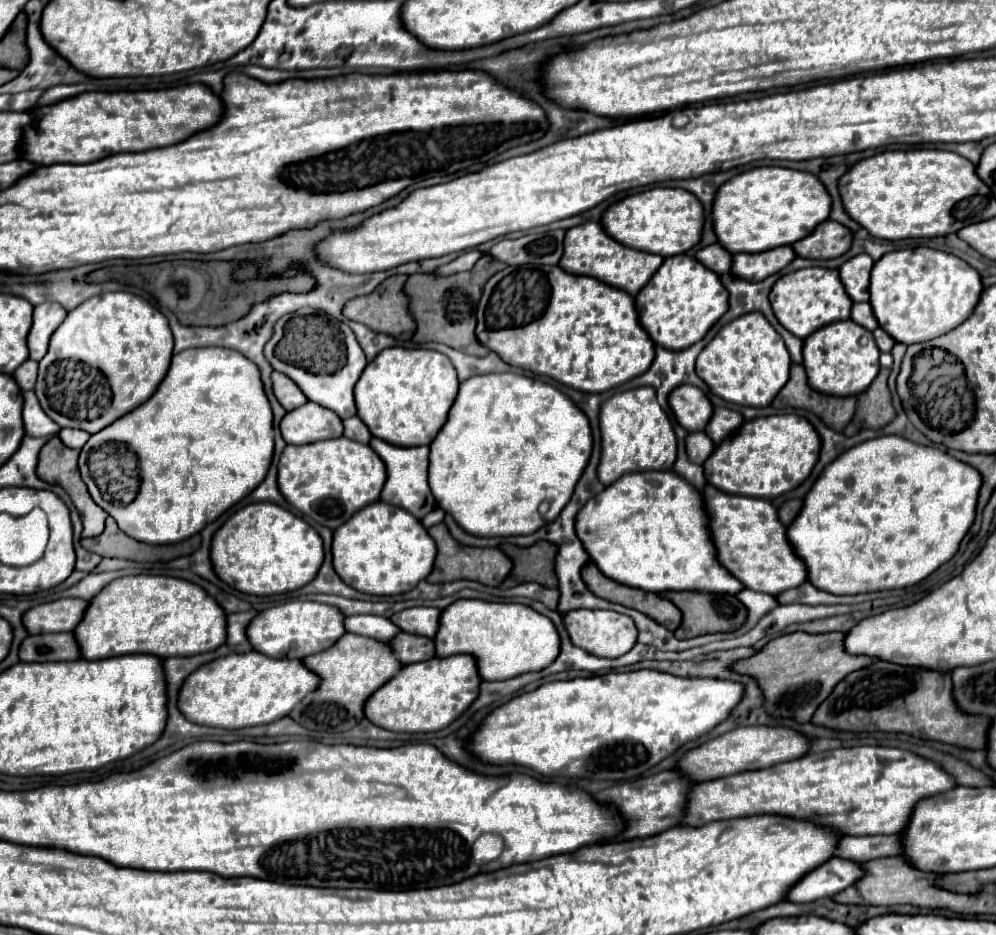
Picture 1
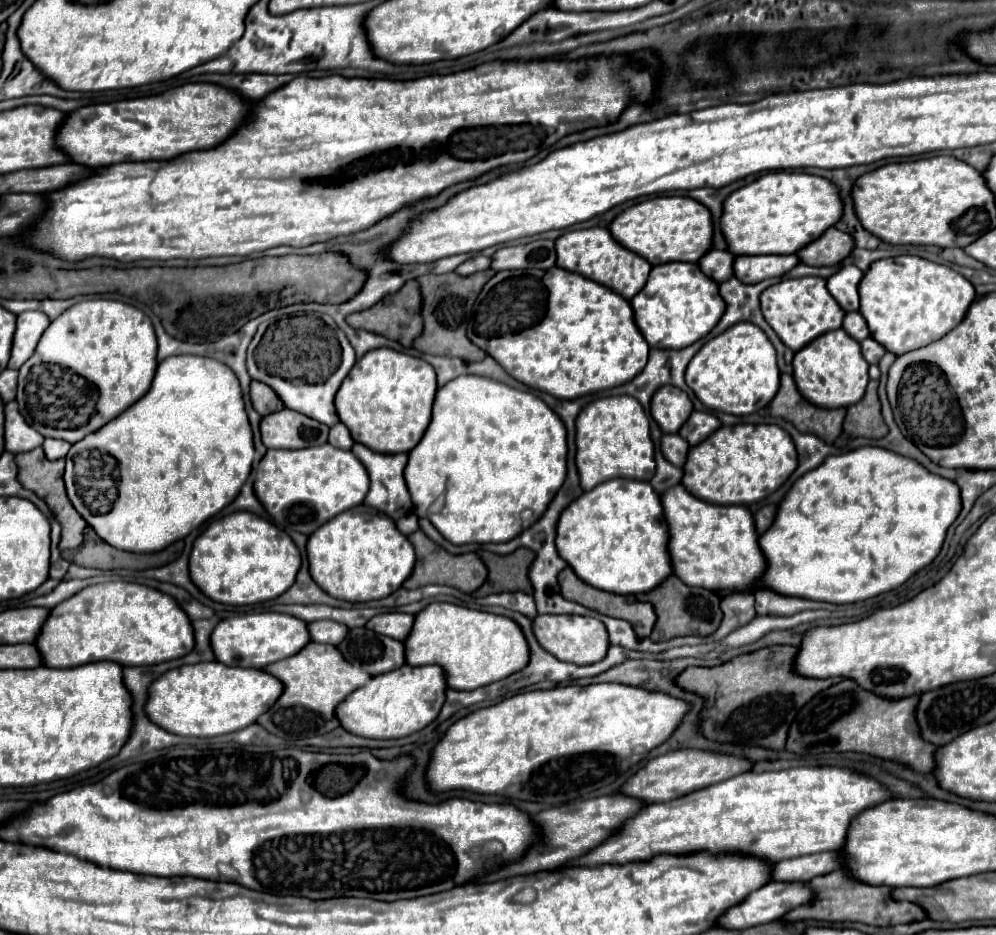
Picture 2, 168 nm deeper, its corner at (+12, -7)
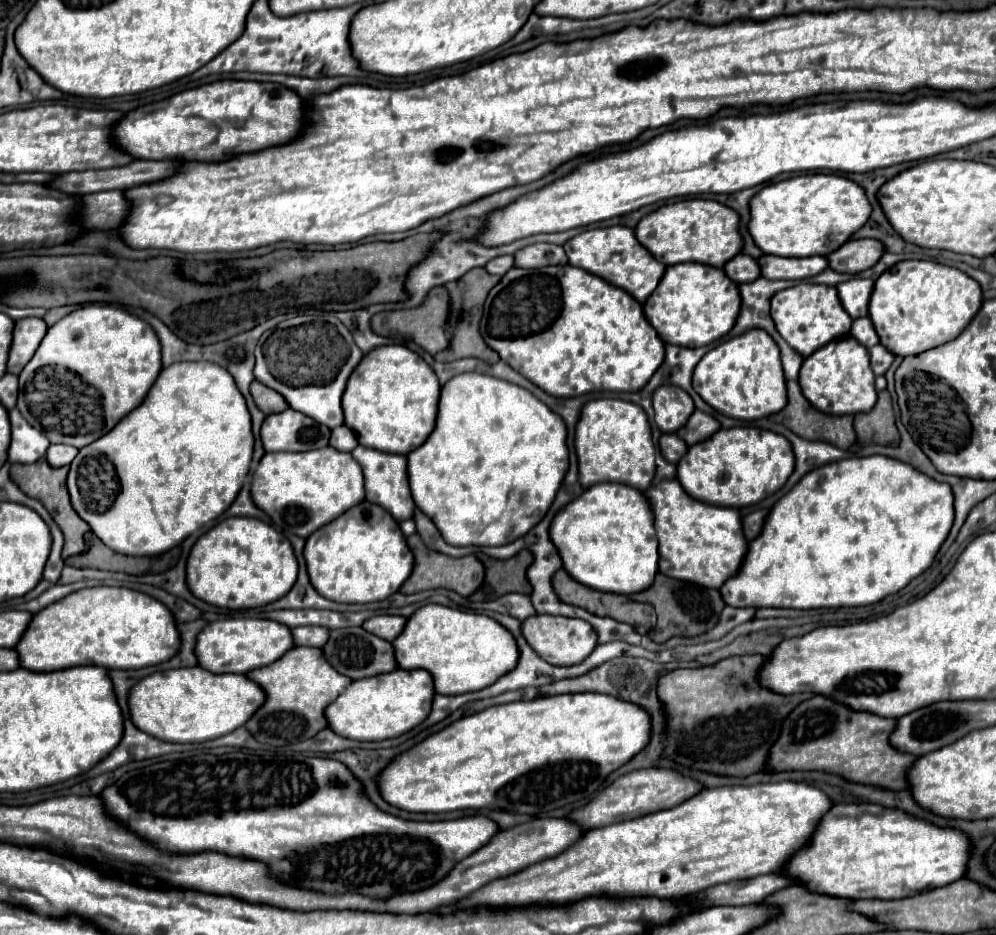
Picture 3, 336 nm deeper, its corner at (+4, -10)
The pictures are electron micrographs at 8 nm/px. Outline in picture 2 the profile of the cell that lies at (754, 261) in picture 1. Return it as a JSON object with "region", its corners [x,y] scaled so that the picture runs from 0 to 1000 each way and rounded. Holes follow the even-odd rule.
{"region":[[[743,273],[737,279],[737,294],[747,303],[763,303],[773,296],[785,296],[803,281],[801,273]]]}

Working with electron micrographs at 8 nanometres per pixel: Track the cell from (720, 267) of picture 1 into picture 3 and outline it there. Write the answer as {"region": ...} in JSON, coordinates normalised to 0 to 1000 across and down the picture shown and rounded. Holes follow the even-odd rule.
{"region":[[[739,272],[735,278],[731,278],[727,282],[727,291],[729,295],[739,302],[739,304],[745,304],[745,302],[755,302],[763,295],[763,287],[761,287],[761,280],[749,272]]]}

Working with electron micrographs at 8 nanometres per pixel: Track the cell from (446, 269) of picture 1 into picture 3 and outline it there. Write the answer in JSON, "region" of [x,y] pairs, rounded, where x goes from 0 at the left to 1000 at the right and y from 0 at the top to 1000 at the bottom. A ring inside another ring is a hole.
{"region":[[[500,274],[498,278],[492,278],[486,287],[488,287],[488,291],[492,291],[492,293],[504,295],[504,293],[510,291],[514,284],[516,284],[516,276],[514,276],[514,274]]]}

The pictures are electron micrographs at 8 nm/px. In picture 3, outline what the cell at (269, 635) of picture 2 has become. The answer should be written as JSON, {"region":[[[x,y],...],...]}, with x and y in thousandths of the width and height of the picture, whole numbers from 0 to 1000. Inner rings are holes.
{"region":[[[231,661],[211,665],[197,684],[197,702],[203,714],[215,721],[235,719],[249,721],[261,712],[269,712],[293,695],[293,674],[281,665],[265,661]]]}

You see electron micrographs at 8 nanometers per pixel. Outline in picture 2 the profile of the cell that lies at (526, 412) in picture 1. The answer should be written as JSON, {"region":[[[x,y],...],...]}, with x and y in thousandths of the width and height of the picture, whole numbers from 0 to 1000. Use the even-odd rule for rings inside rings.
{"region":[[[462,401],[440,414],[434,450],[424,472],[410,484],[406,512],[418,551],[432,555],[448,579],[456,583],[506,581],[522,572],[526,561],[538,559],[538,553],[546,549],[550,536],[566,517],[568,482],[568,457],[544,427],[490,403]],[[530,544],[532,553],[526,557],[524,549]]]}

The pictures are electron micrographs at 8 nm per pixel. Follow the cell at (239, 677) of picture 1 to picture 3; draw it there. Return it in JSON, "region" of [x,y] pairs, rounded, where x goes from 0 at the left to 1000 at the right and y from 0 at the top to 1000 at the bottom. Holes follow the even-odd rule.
{"region":[[[201,712],[155,719],[141,727],[129,744],[133,772],[167,794],[207,794],[245,776],[265,753],[265,738],[245,721],[213,721]]]}

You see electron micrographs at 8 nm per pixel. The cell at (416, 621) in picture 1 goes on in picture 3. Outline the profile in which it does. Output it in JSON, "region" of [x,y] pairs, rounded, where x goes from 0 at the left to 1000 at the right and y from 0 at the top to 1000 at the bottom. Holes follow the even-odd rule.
{"region":[[[390,657],[373,659],[363,667],[363,672],[382,680],[382,682],[386,682],[386,684],[390,684],[390,687],[394,687],[404,678],[404,674],[408,670],[408,663],[410,661],[406,661],[406,659],[390,659]]]}

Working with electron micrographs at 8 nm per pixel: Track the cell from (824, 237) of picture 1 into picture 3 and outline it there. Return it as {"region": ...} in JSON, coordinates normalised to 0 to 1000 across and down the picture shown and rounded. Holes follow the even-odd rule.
{"region":[[[876,255],[851,257],[839,270],[831,272],[831,284],[839,291],[861,293],[878,284],[886,272],[888,272],[888,263],[882,257],[876,257]]]}

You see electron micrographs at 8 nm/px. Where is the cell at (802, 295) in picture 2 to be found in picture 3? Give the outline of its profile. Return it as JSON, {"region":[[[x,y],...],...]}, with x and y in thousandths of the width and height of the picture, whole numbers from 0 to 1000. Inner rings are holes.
{"region":[[[801,304],[789,310],[783,310],[775,319],[775,332],[773,338],[779,347],[779,353],[783,359],[807,383],[825,372],[827,368],[847,361],[853,357],[855,340],[851,334],[845,329],[841,312],[837,306],[829,304]]]}

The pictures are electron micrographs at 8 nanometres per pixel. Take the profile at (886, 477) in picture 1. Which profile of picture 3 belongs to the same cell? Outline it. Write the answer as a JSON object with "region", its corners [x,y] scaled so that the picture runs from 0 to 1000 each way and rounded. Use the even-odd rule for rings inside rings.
{"region":[[[869,488],[869,490],[849,490],[839,496],[829,496],[827,501],[817,501],[811,505],[791,528],[787,528],[777,543],[773,545],[765,571],[753,580],[751,584],[751,595],[743,607],[743,614],[739,618],[731,620],[727,629],[723,629],[723,635],[731,648],[737,650],[765,650],[765,648],[775,648],[775,650],[843,650],[843,648],[869,648],[886,642],[888,637],[900,635],[906,631],[914,620],[924,616],[928,610],[934,607],[938,601],[944,584],[948,582],[954,565],[956,565],[956,548],[958,548],[958,530],[956,522],[948,516],[940,516],[934,509],[928,509],[928,505],[916,501],[914,496],[908,496],[900,490],[892,488]]]}

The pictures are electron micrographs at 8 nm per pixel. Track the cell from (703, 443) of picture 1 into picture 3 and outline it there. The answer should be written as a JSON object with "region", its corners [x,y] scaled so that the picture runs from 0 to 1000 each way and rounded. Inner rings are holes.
{"region":[[[665,464],[665,468],[663,468],[663,483],[665,483],[665,488],[671,494],[681,496],[683,488],[687,488],[687,483],[691,483],[691,477],[679,464]]]}

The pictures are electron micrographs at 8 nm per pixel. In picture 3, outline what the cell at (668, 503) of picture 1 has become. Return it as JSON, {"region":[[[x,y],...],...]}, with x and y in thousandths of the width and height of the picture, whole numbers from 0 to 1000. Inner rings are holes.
{"region":[[[598,518],[590,522],[584,530],[568,539],[554,556],[552,563],[552,575],[558,582],[562,597],[566,599],[566,610],[570,610],[578,622],[598,629],[598,627],[610,627],[610,629],[622,629],[622,631],[606,631],[606,633],[624,633],[624,635],[637,635],[649,631],[657,616],[661,614],[661,586],[659,586],[659,567],[657,567],[657,552],[655,541],[651,539],[651,533],[647,526],[639,522],[631,522],[627,518]]]}

